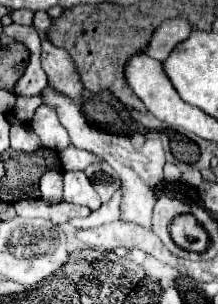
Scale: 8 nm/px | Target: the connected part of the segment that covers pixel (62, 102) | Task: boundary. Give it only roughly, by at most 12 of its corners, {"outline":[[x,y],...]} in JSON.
{"outline":[[53,88],[71,144],[103,156],[121,180],[121,220],[151,228],[155,186],[163,180],[159,138],[133,142],[87,120]]}

